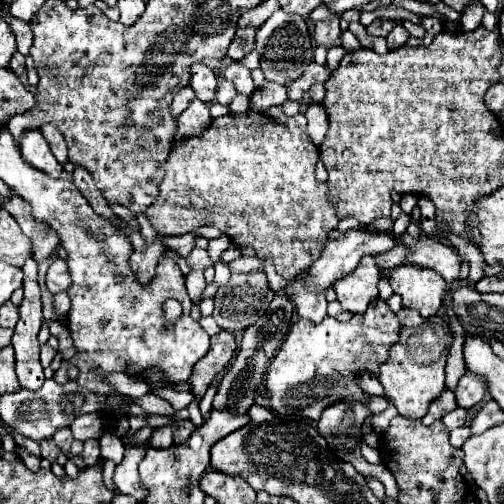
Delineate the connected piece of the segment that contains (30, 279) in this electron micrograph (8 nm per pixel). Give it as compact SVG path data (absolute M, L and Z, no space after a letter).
M33 259L25 261L25 265L21 267L25 273L25 281L23 281L23 289L25 289L25 299L19 307L19 323L15 327L15 335L13 335L13 347L15 347L15 357L17 357L17 377L21 387L25 389L39 389L45 381L43 377L43 367L39 363L39 341L37 341L37 333L43 325L43 313L41 313L41 289L37 283L37 263Z

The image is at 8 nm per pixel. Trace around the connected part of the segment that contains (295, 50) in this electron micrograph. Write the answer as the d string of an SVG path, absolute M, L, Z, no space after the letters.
M277 11L273 13L273 17L269 17L265 21L265 25L261 25L257 29L257 53L259 53L259 67L265 75L267 81L275 81L279 85L289 87L295 79L299 79L305 71L305 67L313 61L313 43L311 43L311 35L307 29L307 23L301 15L291 15L285 11Z

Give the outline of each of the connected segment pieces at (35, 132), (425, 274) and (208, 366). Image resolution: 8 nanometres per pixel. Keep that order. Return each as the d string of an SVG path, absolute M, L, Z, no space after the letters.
M29 129L23 137L21 137L21 153L25 157L25 161L29 165L33 165L35 169L47 173L49 177L61 177L63 167L61 163L53 157L45 137L41 135L39 129Z
M417 265L395 267L389 283L393 291L401 295L403 307L419 311L421 317L435 315L449 289L445 279L441 279L433 269L421 269Z
M221 331L219 335L211 337L211 349L205 357L201 357L195 367L193 373L189 377L189 391L195 395L195 399L201 399L205 395L205 391L209 389L213 377L217 373L221 373L231 357L235 355L235 337L229 331Z

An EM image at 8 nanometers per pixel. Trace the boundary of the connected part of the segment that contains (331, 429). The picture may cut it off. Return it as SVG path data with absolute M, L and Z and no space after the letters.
M369 397L369 403L359 403L359 401L339 401L339 403L333 403L329 405L329 409L325 409L321 413L321 419L317 421L317 431L325 437L327 445L337 453L337 457L341 457L343 461L349 461L351 465L355 465L355 469L359 473L363 473L365 477L375 477L379 479L383 485L385 485L385 491L387 495L397 501L397 495L399 495L399 487L397 487L397 481L395 477L391 475L391 471L385 467L385 465L371 465L363 459L361 455L361 427L363 427L363 421L369 417L369 415L375 415L375 413L381 413L389 403L381 397Z

